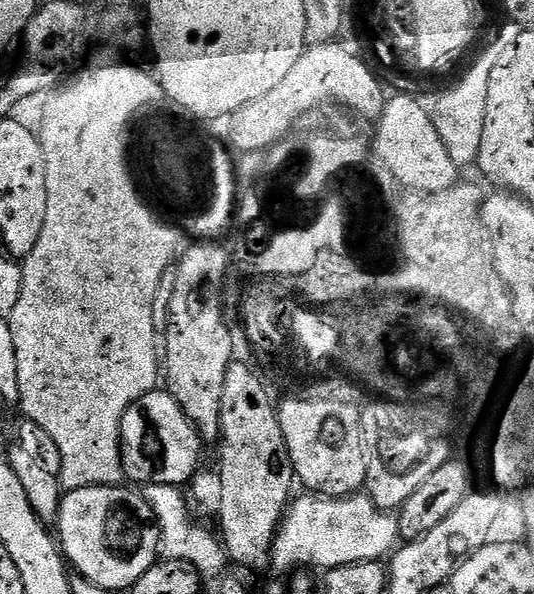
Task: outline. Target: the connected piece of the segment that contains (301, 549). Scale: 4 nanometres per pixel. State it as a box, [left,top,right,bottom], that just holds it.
[271,493,398,576]

